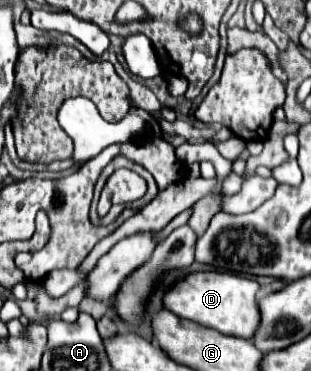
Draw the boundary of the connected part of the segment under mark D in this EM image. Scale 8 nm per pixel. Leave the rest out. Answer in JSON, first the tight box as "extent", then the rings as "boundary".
{"extent":[164,272,262,340],"boundary":[[[196,272],[176,282],[170,292],[164,294],[164,306],[180,318],[198,322],[228,336],[252,340],[262,320],[258,308],[258,290],[260,284],[244,276],[228,272]]]}

